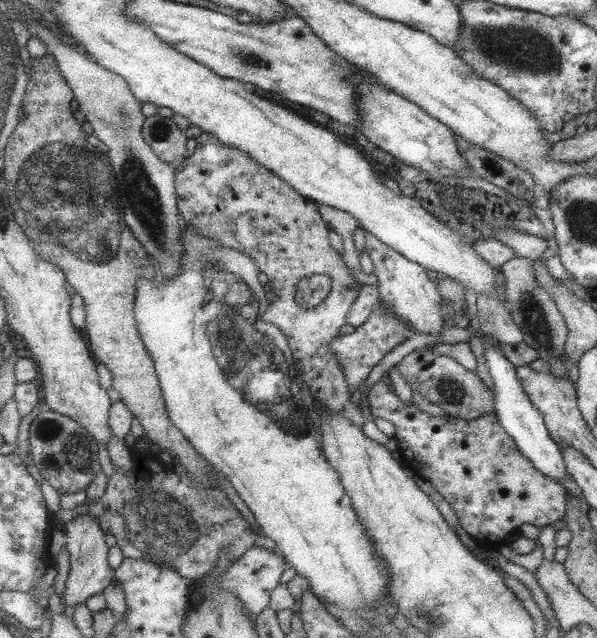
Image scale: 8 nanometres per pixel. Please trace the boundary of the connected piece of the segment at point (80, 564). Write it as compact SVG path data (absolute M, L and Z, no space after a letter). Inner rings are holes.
M79 513L75 519L66 524L65 546L69 552L70 571L62 600L70 611L73 605L83 603L90 596L105 590L114 578L114 570L109 565L109 548L105 545L104 534L98 522L93 521L87 513Z

